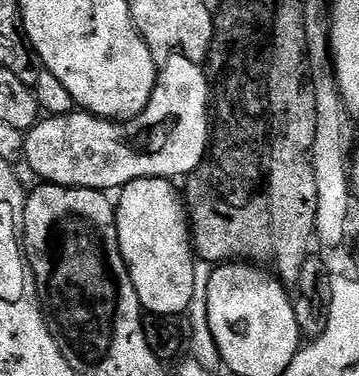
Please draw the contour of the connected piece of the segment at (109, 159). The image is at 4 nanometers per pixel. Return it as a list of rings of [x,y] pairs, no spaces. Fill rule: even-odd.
[[[177,54],[169,57],[161,65],[158,73],[158,81],[154,87],[152,98],[148,102],[146,109],[139,116],[134,116],[130,120],[105,120],[102,116],[94,116],[85,110],[75,110],[66,116],[46,116],[39,119],[38,123],[24,136],[24,161],[39,177],[39,181],[47,184],[59,184],[60,186],[68,186],[69,188],[97,188],[99,190],[121,190],[126,185],[131,184],[133,180],[147,180],[148,178],[156,178],[157,180],[173,181],[174,176],[189,177],[191,172],[196,172],[201,166],[202,161],[208,155],[208,145],[210,143],[210,130],[212,127],[212,101],[210,99],[210,82],[207,73],[204,71],[203,65],[193,64],[188,58]]]

